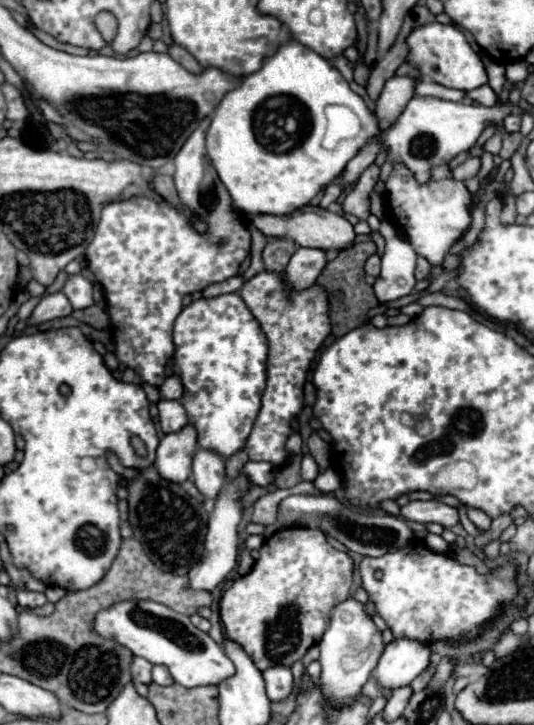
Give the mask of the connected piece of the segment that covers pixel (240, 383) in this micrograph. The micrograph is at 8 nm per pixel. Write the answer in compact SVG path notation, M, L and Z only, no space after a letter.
M238 293L218 295L212 299L192 301L174 323L174 373L182 377L184 395L180 403L186 407L188 421L198 431L198 445L202 449L212 449L222 457L230 457L240 451L250 435L254 419L260 411L260 399L266 387L266 357L268 343L258 321L242 303Z

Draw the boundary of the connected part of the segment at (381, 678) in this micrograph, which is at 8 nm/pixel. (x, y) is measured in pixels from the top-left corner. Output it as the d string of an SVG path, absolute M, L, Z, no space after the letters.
M394 639L386 645L386 649L372 673L380 685L384 685L388 689L396 689L396 687L410 685L428 665L430 665L430 645L428 643L416 641L416 639Z

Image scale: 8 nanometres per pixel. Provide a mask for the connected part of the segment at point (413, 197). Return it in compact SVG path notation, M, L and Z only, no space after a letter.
M396 165L386 181L386 189L388 189L388 205L390 205L388 217L394 217L394 223L402 227L404 235L408 237L410 245L418 255L426 257L432 265L440 265L448 249L470 227L472 221L470 191L464 187L464 183L454 181L450 177L448 165L436 167L430 183L426 185L418 185L406 167Z

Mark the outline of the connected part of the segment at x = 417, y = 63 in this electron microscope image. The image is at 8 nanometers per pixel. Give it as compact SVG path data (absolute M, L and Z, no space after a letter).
M434 21L414 27L406 37L406 45L408 45L406 61L412 63L422 75L428 75L434 83L460 91L472 91L488 83L488 75L484 71L480 57L474 53L464 33L454 25L442 25Z

